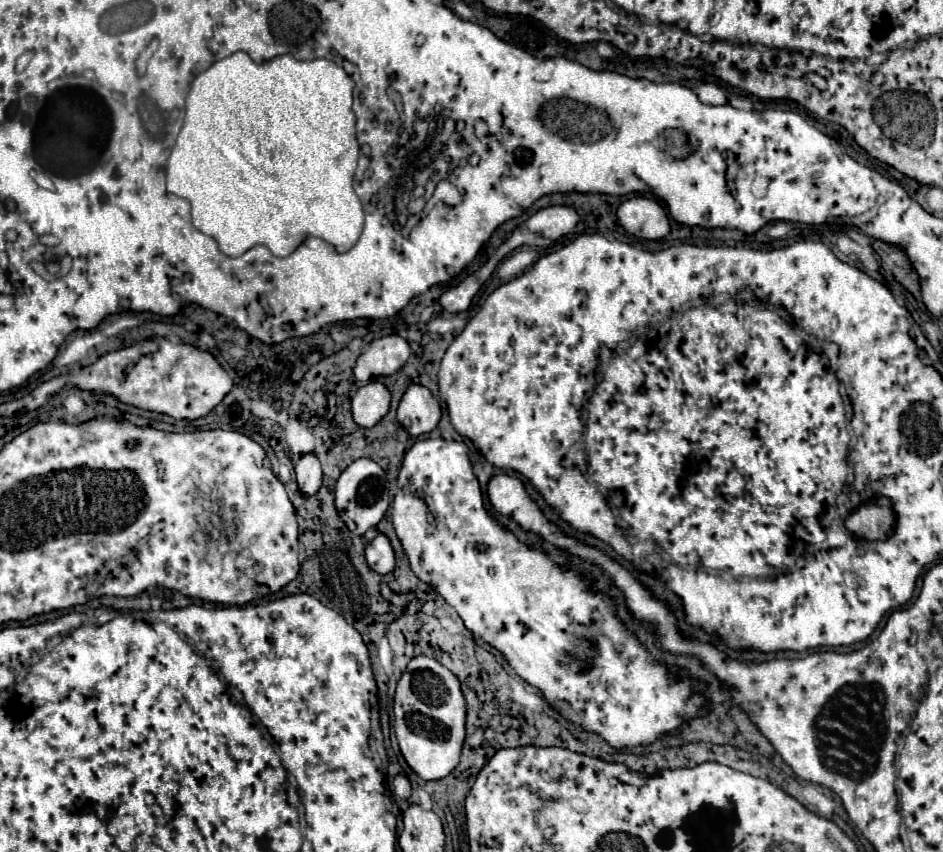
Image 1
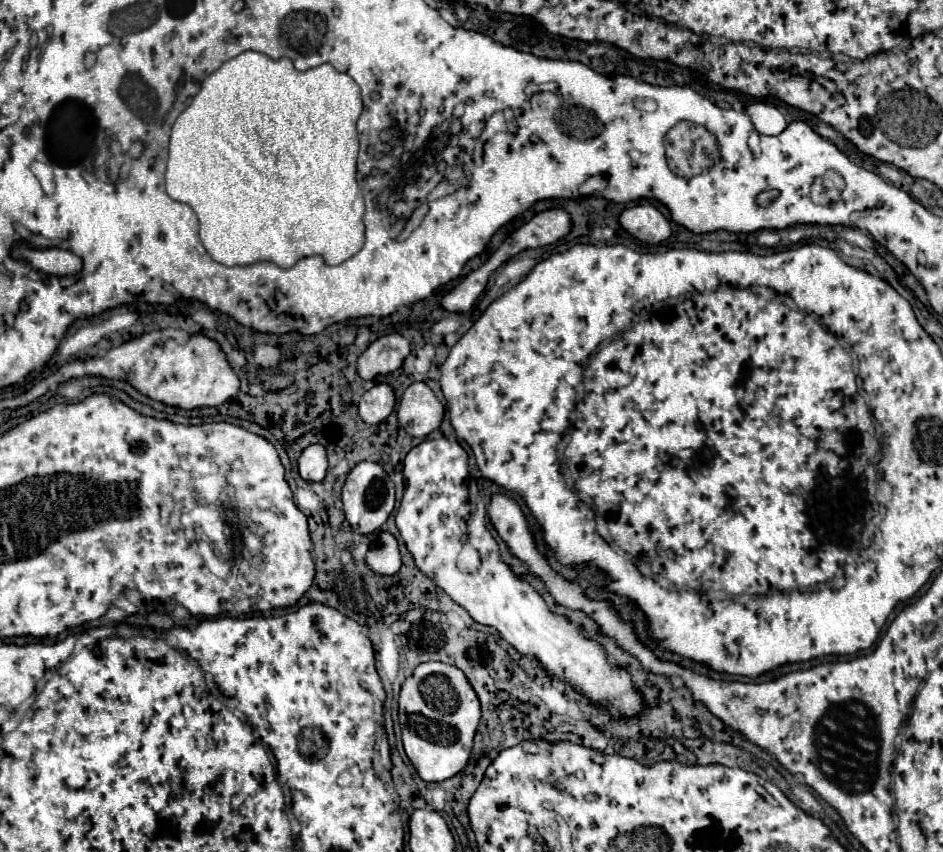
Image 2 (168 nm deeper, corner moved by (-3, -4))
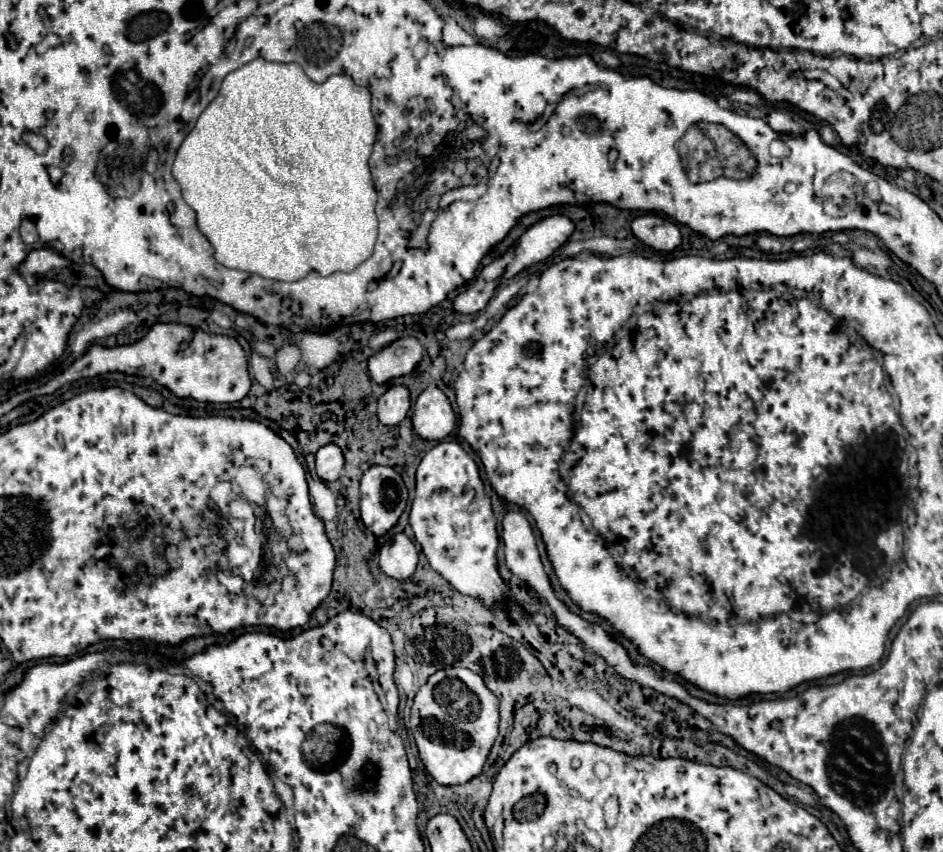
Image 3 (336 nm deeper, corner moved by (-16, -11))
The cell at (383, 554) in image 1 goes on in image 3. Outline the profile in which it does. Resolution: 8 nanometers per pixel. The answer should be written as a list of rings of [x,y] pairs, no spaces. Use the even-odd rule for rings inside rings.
[[[396,533],[390,539],[390,543],[382,545],[378,561],[380,561],[380,569],[386,575],[390,575],[398,581],[404,581],[404,579],[412,577],[412,573],[416,571],[418,551],[404,533]]]

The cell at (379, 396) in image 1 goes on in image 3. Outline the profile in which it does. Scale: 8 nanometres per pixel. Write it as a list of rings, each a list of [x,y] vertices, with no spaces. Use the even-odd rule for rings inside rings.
[[[392,385],[378,399],[378,419],[384,425],[398,425],[410,409],[410,393],[404,385]]]

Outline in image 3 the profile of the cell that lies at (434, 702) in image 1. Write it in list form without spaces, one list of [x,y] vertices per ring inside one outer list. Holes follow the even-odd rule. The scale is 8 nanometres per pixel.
[[[440,669],[416,693],[410,731],[414,733],[426,771],[440,785],[468,783],[482,773],[498,737],[498,697],[486,687],[484,679],[470,669]]]

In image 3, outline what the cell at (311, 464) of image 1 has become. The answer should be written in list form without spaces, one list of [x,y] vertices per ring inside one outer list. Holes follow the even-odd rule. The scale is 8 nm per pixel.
[[[328,443],[318,449],[316,453],[316,471],[318,477],[324,481],[336,481],[344,467],[344,455],[342,449],[334,443]]]

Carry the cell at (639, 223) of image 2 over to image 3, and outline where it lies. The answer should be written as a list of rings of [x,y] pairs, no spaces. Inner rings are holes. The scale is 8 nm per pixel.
[[[660,215],[636,217],[630,227],[642,243],[650,245],[656,251],[672,251],[682,241],[678,227]]]

